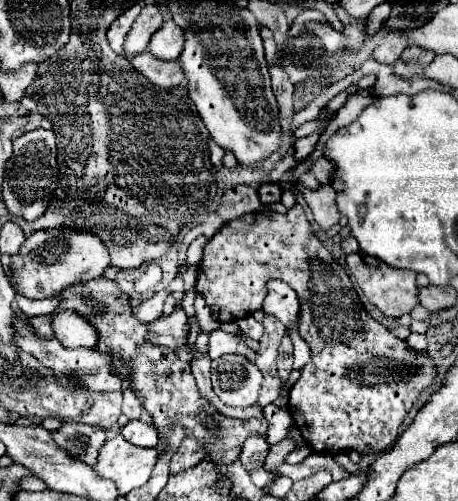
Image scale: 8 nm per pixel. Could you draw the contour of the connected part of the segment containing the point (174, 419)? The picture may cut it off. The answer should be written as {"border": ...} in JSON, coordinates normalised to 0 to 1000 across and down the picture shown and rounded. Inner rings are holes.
{"border":[[[207,555],[199,563],[159,567],[155,575],[129,583],[120,595],[129,595],[124,623],[159,619],[212,659],[207,699],[234,703],[242,711],[247,743],[269,762],[277,762],[303,794],[312,794],[312,814],[330,826],[334,850],[347,862],[347,886],[365,890],[373,850],[395,846],[404,854],[404,870],[421,870],[443,894],[452,894],[448,918],[469,930],[478,958],[504,954],[500,930],[522,922],[531,882],[552,866],[579,870],[587,842],[579,834],[509,838],[483,830],[434,782],[413,723],[395,719],[369,695],[338,691],[317,679],[317,671],[325,667],[325,647],[303,643],[290,631],[290,599],[282,587],[264,583],[251,559]]]}

